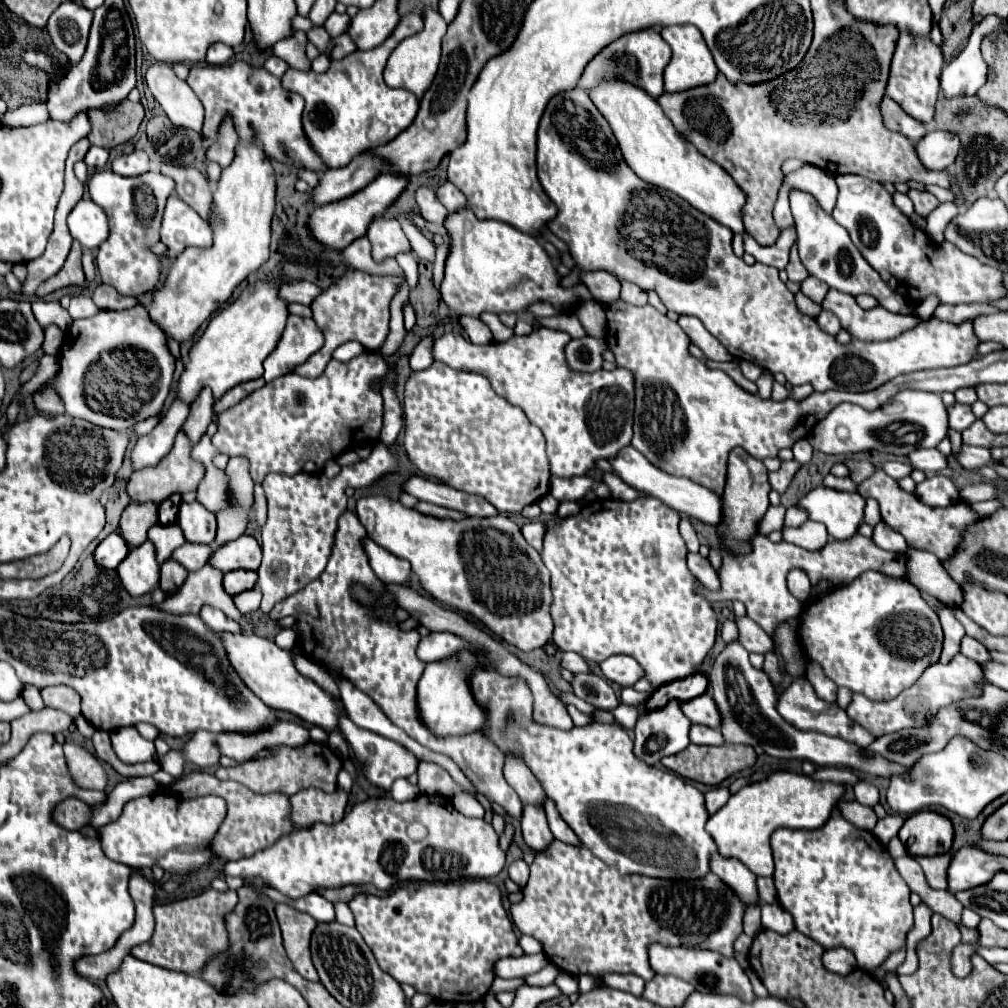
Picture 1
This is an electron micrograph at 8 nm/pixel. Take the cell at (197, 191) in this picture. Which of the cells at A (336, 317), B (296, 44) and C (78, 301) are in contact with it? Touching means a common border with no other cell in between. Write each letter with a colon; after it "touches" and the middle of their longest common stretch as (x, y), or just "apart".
A: apart
B: apart
C: apart

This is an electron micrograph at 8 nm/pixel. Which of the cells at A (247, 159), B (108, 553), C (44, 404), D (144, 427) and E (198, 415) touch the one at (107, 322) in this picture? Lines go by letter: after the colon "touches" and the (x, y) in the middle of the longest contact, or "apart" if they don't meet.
A: touches (160, 329)
B: apart
C: touches (58, 396)
D: touches (144, 419)
E: apart

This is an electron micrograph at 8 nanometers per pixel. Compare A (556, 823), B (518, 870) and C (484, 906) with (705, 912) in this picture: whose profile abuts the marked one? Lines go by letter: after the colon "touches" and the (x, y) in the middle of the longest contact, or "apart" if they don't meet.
A: touches (565, 842)
B: touches (528, 877)
C: touches (510, 916)

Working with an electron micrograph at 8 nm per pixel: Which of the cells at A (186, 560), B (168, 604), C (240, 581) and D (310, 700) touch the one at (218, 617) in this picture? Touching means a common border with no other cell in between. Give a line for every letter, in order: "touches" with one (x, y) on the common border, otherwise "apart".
A: apart
B: touches (222, 612)
C: apart
D: touches (230, 632)

